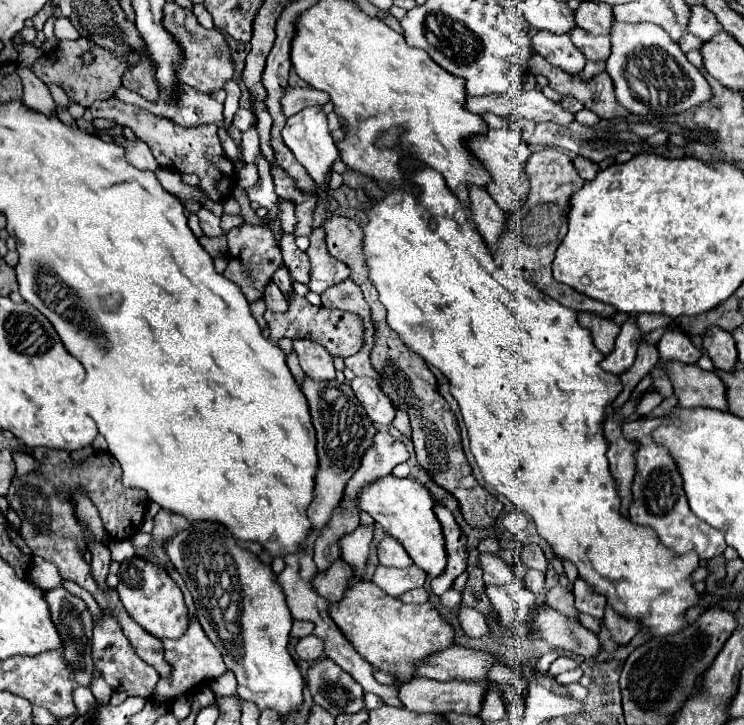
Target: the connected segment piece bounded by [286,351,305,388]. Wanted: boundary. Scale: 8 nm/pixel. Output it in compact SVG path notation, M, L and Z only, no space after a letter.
M293 351L291 354L289 354L286 358L286 361L292 375L294 376L299 385L299 388L301 388L305 378L305 373L303 372L299 364L296 353Z

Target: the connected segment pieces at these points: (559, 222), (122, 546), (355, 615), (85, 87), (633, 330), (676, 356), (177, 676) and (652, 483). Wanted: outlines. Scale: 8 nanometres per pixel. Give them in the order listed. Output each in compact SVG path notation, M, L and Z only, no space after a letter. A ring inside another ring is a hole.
M545 148L541 152L531 154L531 158L527 162L527 178L531 184L527 202L523 204L521 210L507 214L505 236L501 236L501 244L497 248L499 262L511 264L513 268L517 268L525 280L529 280L541 292L545 292L547 296L551 296L553 300L557 300L559 304L563 304L567 308L573 308L577 312L587 310L587 312L601 314L605 318L613 318L617 314L615 308L609 308L609 304L601 304L599 300L589 300L589 296L581 296L581 292L577 292L565 284L557 284L551 274L555 250L559 248L559 244L567 232L569 200L571 200L573 192L577 192L577 188L581 188L585 184L585 180L577 174L571 158L567 158L565 154L561 154L553 148Z
M109 542L111 550L111 560L121 562L125 558L133 558L136 555L135 549L129 542Z
M353 580L339 602L329 604L329 616L355 650L377 670L397 676L401 682L413 676L413 664L431 652L453 644L453 628L429 604L405 604L381 592L371 580Z
M79 38L75 42L61 40L59 46L57 46L57 50L45 54L43 58L39 58L35 62L35 74L45 84L57 84L57 86L61 86L71 100L75 100L81 106L89 108L97 100L109 100L109 98L113 98L113 94L121 86L121 76L123 76L125 68L133 68L137 64L137 60L139 60L137 52L131 52L131 54L125 54L125 56L113 56L111 52L105 52L105 48L101 48L99 44L93 44L93 40L89 40L89 38ZM85 50L91 50L97 56L95 66L83 68L81 54Z
M629 316L621 324L621 332L615 340L613 352L609 356L605 356L599 366L611 374L617 374L617 376L623 374L635 362L635 354L637 354L637 346L641 342L641 338L643 338L643 334L637 326L637 316Z
M667 330L657 348L659 360L679 360L683 364L695 364L703 356L703 352L681 330Z
M189 618L189 626L181 638L163 640L163 656L165 662L171 664L171 674L167 678L159 678L153 690L153 696L161 696L161 698L177 698L181 694L191 696L197 690L197 686L219 678L227 670L221 652L217 652L215 644L205 636L201 624L195 618Z
M639 418L639 420L631 420L623 424L623 436L629 440L639 440L641 448L635 454L635 480L633 480L633 502L629 506L629 514L631 514L631 522L639 524L639 526L649 526L655 530L657 538L661 540L661 544L669 550L673 550L673 554L681 556L681 554L689 554L695 552L699 556L699 560L709 560L717 554L723 554L723 550L727 548L723 532L717 532L715 528L711 528L709 524L701 522L687 506L687 498L683 492L683 482L679 476L679 470L673 462L673 458L667 454L665 448L653 444L651 438L651 430L657 428L663 420L657 418Z

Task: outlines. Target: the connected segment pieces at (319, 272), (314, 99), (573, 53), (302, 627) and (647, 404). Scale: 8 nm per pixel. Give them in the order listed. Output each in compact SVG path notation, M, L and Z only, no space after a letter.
M315 228L309 238L311 238L311 246L307 250L307 256L311 260L309 290L321 294L329 286L339 284L341 280L345 280L349 276L349 268L329 254L329 250L325 246L323 228Z
M305 86L305 88L287 88L285 96L281 98L281 106L283 106L283 112L285 112L287 118L297 114L303 108L323 106L327 102L329 102L329 96L325 96L325 92L309 88L309 86Z
M537 32L531 42L537 54L541 54L549 64L569 74L579 74L587 62L587 58L573 46L567 34L557 36L553 32Z
M293 620L291 638L295 638L295 640L301 640L301 638L309 636L311 632L313 632L313 624L311 624L311 622L299 622L299 620Z
M649 390L649 392L645 392L645 396L643 396L643 398L639 400L639 404L635 406L635 412L637 412L639 416L649 416L649 414L653 412L653 408L657 408L661 402L663 402L663 398L661 398L657 392Z

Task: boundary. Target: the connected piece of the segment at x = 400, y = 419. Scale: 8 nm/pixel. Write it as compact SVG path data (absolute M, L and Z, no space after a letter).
M397 410L397 416L395 416L395 420L393 420L393 426L403 434L403 436L407 436L407 438L411 438L411 428L409 428L409 418L405 416L405 412L399 412Z

